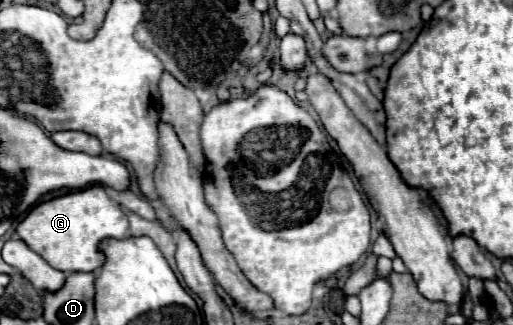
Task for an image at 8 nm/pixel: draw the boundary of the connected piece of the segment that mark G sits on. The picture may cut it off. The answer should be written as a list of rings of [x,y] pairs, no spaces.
[[[92,185],[36,205],[16,231],[20,239],[32,251],[42,255],[54,269],[64,273],[98,271],[106,261],[106,255],[100,251],[100,241],[108,237],[124,239],[128,235],[128,217],[122,207],[106,195],[102,185]]]

